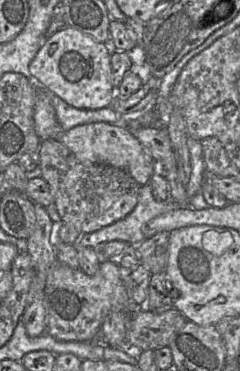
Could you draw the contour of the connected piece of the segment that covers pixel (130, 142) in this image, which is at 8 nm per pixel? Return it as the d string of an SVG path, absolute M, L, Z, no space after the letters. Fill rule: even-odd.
M95 122L75 126L61 133L59 141L70 149L79 161L122 169L129 173L140 186L148 184L152 175L158 170L156 162L131 130L113 123Z

